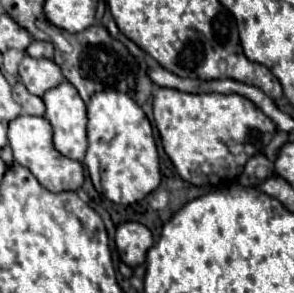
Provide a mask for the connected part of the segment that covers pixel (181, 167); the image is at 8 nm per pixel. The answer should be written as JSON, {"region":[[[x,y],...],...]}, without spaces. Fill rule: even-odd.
{"region":[[[159,87],[153,95],[153,117],[155,117],[155,125],[159,131],[163,149],[169,155],[169,159],[173,161],[177,173],[181,175],[181,179],[185,179],[197,187],[213,185],[213,183],[237,177],[243,171],[247,159],[253,157],[255,153],[265,151],[265,147],[269,145],[269,141],[273,139],[273,135],[277,131],[273,121],[253,101],[249,101],[243,95],[235,95],[235,93],[231,93],[231,95],[221,95],[221,93],[199,93],[199,95],[195,95],[195,93],[183,93],[177,89]],[[229,139],[233,139],[235,143],[241,143],[243,153],[231,155],[227,145],[225,145]]]}

